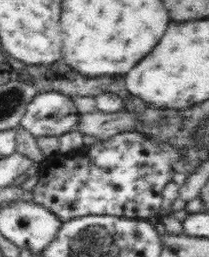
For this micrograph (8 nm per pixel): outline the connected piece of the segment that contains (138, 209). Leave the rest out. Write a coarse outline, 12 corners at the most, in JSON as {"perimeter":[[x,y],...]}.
{"perimeter":[[134,130],[48,159],[36,206],[154,217],[188,148]]}

